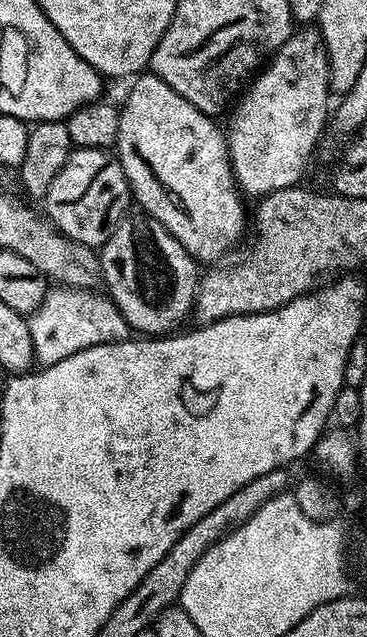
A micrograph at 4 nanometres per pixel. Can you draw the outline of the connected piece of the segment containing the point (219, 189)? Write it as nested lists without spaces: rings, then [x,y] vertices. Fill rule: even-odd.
[[[142,74],[139,75],[133,83],[134,82],[135,84],[130,88],[130,93],[126,96],[126,105],[121,105],[118,114],[118,142],[116,145],[116,155],[119,162],[122,164],[126,180],[130,183],[130,191],[133,199],[136,201],[137,207],[145,212],[146,215],[156,218],[156,222],[160,222],[164,225],[164,227],[186,247],[187,252],[195,257],[201,252],[207,251],[211,246],[217,245],[223,236],[229,236],[230,231],[235,225],[235,221],[241,220],[244,216],[242,204],[238,201],[239,193],[236,191],[235,183],[232,181],[232,169],[226,151],[226,137],[223,129],[219,127],[219,125],[217,128],[217,126],[214,125],[215,121],[211,119],[211,117],[200,111],[196,106],[192,106],[192,102],[188,102],[180,94],[176,94],[176,90],[172,90],[172,86],[168,86],[164,83],[159,76]]]

